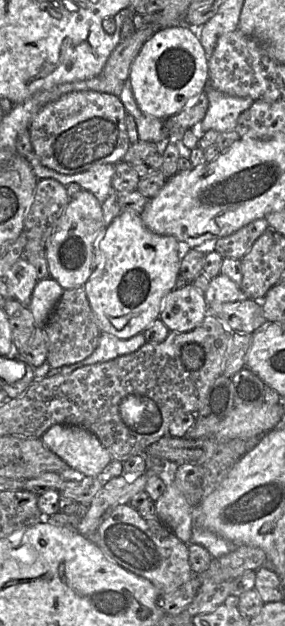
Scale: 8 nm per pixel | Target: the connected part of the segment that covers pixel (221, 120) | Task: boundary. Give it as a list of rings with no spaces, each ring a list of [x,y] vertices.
[[[210,85],[204,89],[209,106],[205,117],[194,125],[197,131],[216,130],[219,133],[236,130],[238,118],[254,100],[250,97],[238,97],[224,94]]]

